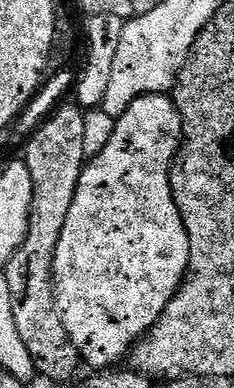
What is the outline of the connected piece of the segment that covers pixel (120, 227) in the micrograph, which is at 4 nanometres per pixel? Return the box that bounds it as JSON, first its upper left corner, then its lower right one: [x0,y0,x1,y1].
[55,93,189,369]

